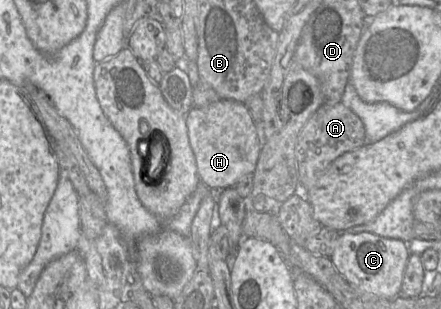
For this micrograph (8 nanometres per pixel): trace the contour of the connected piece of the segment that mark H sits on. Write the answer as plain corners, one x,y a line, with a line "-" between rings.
219,100
204,107
192,107
186,114
186,125
199,178
210,189
234,187
241,177
253,174
262,146
245,103

